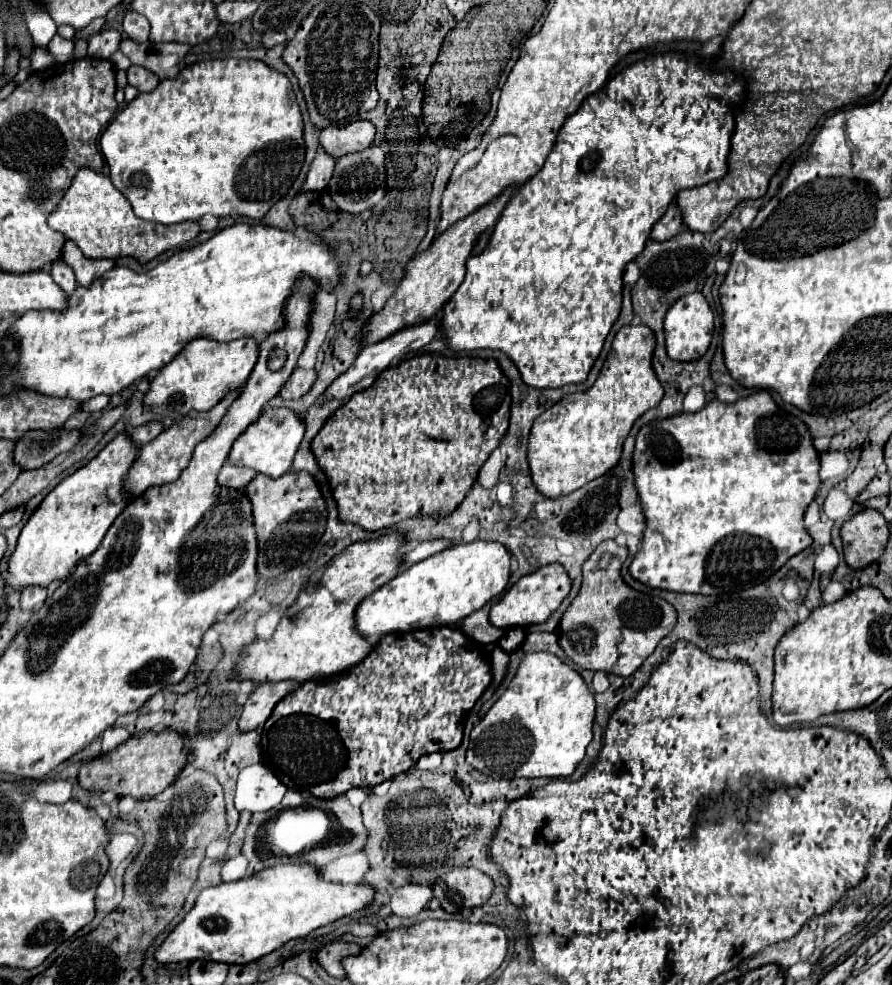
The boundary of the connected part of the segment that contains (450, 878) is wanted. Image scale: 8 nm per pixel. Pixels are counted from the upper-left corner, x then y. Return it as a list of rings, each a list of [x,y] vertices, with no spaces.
[[[453,868],[433,884],[433,894],[445,912],[459,912],[461,906],[481,906],[493,892],[493,880],[477,868]]]

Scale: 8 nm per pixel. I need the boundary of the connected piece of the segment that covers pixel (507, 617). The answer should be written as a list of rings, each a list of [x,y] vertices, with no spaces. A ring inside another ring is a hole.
[[[561,564],[543,566],[543,568],[523,576],[519,582],[515,582],[503,594],[503,598],[491,606],[489,622],[495,628],[511,628],[511,626],[527,628],[533,624],[541,624],[549,618],[549,614],[553,610],[557,610],[557,606],[563,602],[563,598],[569,594],[569,590],[571,590],[571,582],[569,582],[569,576],[565,576],[565,570]]]

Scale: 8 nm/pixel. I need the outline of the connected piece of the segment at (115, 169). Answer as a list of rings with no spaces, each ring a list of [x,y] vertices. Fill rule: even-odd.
[[[221,58],[221,60],[205,60],[191,66],[185,66],[177,78],[165,78],[159,82],[159,86],[151,92],[141,92],[135,100],[131,100],[117,116],[115,120],[105,128],[105,132],[99,138],[99,146],[103,152],[103,158],[109,166],[109,178],[113,186],[131,202],[133,212],[149,222],[159,224],[177,224],[187,220],[201,220],[205,214],[213,214],[217,218],[239,214],[249,218],[263,218],[269,208],[289,190],[297,174],[301,172],[303,158],[305,158],[305,142],[303,142],[303,118],[301,110],[295,100],[295,92],[291,90],[291,82],[285,74],[279,74],[271,70],[261,60],[249,60],[249,58]]]

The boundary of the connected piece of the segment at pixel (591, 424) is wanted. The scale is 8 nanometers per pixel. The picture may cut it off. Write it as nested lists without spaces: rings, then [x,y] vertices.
[[[623,326],[613,338],[595,384],[585,392],[561,398],[533,422],[529,468],[539,494],[545,498],[567,496],[617,464],[621,442],[625,442],[633,422],[663,398],[663,388],[651,366],[653,346],[655,338],[647,326]]]

